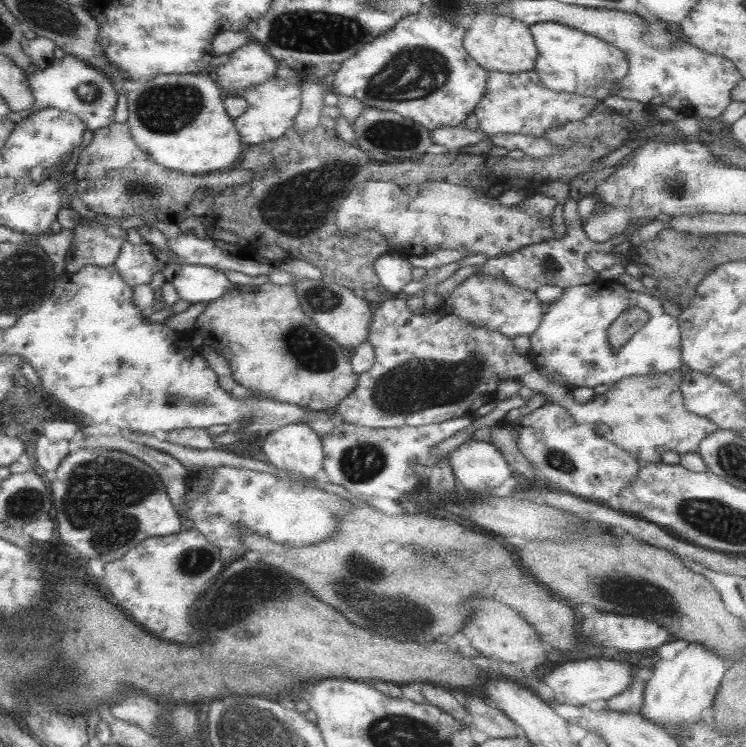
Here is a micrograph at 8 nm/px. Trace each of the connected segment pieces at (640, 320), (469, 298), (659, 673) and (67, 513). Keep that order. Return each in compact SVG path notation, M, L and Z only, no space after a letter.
M641 309L623 310L614 322L606 329L605 339L612 348L623 346L631 336L646 323L648 314Z
M473 273L458 284L449 297L444 300L445 312L484 330L495 330L507 339L517 336L529 337L537 329L543 305L531 290L521 290L499 278L490 278Z
M701 644L685 646L670 660L658 658L643 686L642 704L637 713L643 720L649 720L653 724L679 726L680 729L702 721L701 712L711 707L716 690L730 663Z
M77 449L68 452L57 465L55 480L50 480L48 489L54 508L54 523L59 534L57 540L81 552L82 558L99 558L103 563L108 563L121 557L144 539L176 534L182 528L182 518L171 505L154 470L141 460L121 451Z

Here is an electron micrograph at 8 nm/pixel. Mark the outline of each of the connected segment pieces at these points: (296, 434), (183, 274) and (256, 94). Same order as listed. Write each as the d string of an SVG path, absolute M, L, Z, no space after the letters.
M303 422L285 424L281 428L269 432L265 438L256 443L261 446L261 452L267 458L267 465L275 466L279 470L285 470L289 475L293 474L293 476L301 476L305 480L312 480L322 466L321 437L315 434L309 426L305 426Z
M189 264L178 265L169 284L175 288L179 300L189 304L215 300L234 288L221 271Z
M273 74L265 82L239 93L239 96L245 100L246 107L241 116L233 119L233 125L239 133L243 146L261 144L285 134L285 130L292 126L295 114L299 112L301 106L299 86L300 82L287 83Z

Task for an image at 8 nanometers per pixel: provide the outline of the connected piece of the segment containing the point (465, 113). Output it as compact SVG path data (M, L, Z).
M426 11L409 14L398 20L390 29L366 42L353 56L342 60L333 69L331 88L335 95L355 98L364 106L393 112L432 131L439 127L463 124L473 113L481 95L485 93L486 70L481 68L462 47L464 29L460 24L451 24L447 18Z

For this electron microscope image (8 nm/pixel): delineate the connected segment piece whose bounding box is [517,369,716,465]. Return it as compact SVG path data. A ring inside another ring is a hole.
M536 369L523 373L517 380L525 388L546 395L547 402L565 408L576 423L594 427L607 426L607 439L621 450L633 454L633 458L637 458L637 462L643 465L645 462L659 462L663 452L679 455L695 453L698 442L716 429L715 424L707 418L685 410L679 390L681 377L679 369L653 375L623 377L610 385L607 391L593 395L591 400L581 404L573 400L569 389L555 386Z

